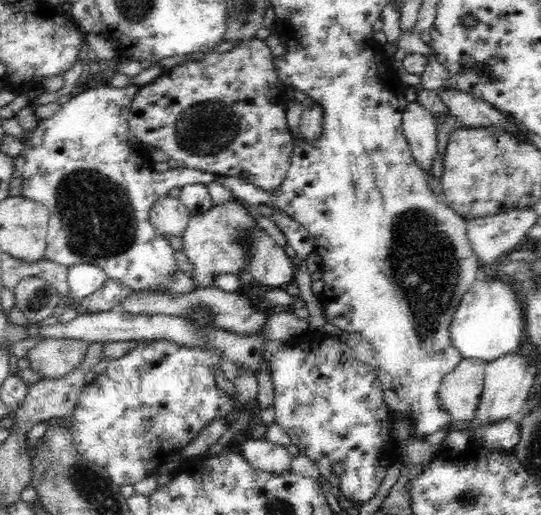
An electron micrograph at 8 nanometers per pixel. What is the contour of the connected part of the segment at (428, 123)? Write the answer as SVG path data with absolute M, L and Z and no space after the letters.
M418 102L409 103L402 115L402 128L415 163L425 174L432 173L437 154L436 119Z

